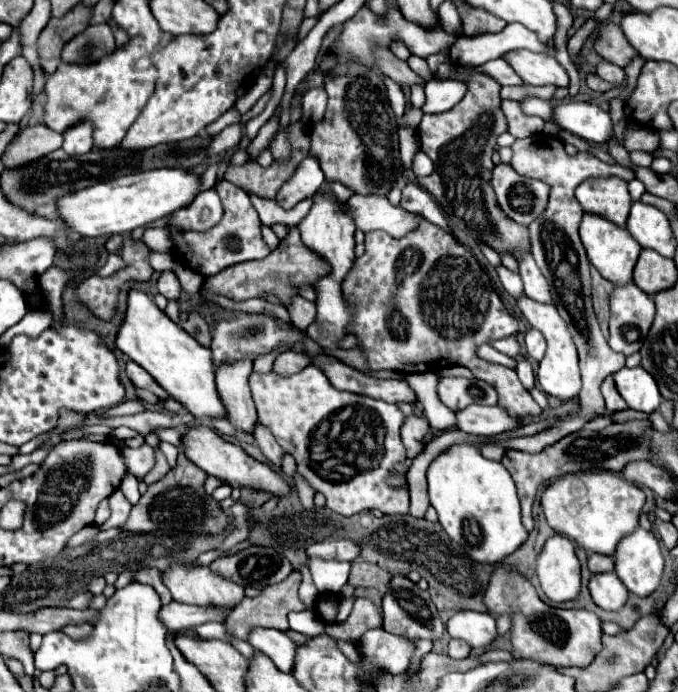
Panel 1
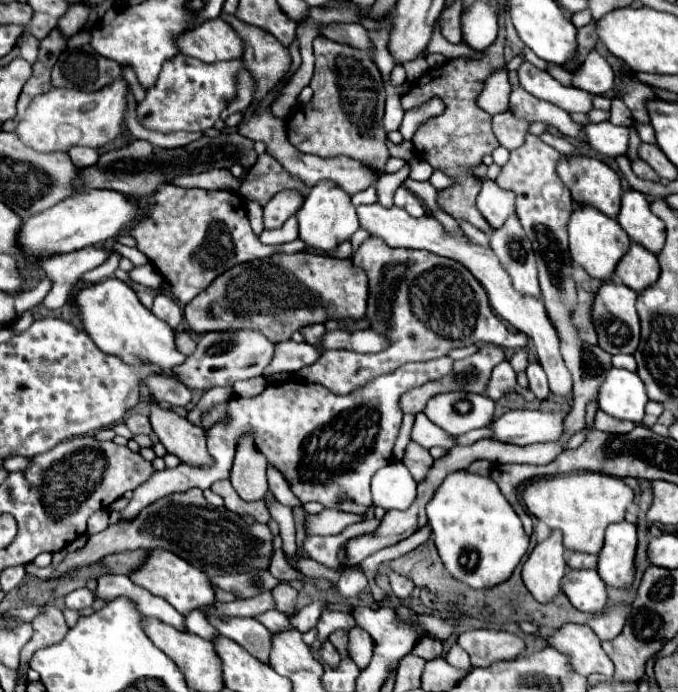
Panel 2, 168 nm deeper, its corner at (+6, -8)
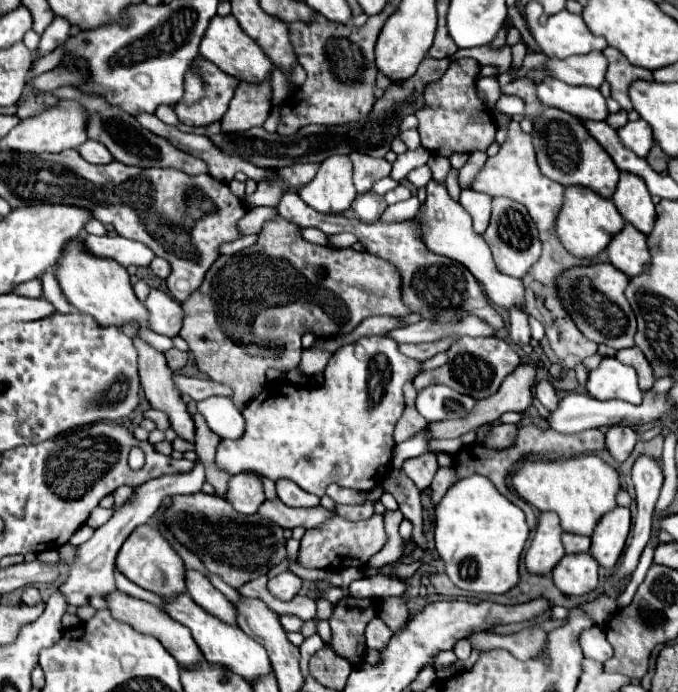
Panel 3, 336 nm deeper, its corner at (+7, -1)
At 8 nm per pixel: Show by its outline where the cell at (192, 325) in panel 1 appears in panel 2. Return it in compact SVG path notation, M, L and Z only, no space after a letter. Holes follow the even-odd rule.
M177 334L177 340L175 340L175 346L177 350L183 354L183 356L191 356L193 354L193 348L195 348L195 342L191 340L189 334Z

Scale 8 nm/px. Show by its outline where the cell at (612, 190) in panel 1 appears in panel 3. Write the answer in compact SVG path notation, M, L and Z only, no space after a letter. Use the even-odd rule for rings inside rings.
M554 107L544 109L542 115L534 119L532 139L536 147L538 165L546 177L562 183L564 187L588 187L606 199L614 195L620 171L616 169L616 165L612 165L608 153L604 153L604 149L600 149L600 145L596 145L596 141L592 141L592 137L588 137L584 129L580 129L580 125L576 125L576 119L570 113L564 113Z

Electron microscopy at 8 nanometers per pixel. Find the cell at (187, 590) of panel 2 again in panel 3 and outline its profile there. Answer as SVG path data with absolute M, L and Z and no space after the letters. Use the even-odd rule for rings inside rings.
M140 525L132 531L132 535L122 545L116 567L136 585L148 589L160 597L176 597L178 593L186 593L186 567L176 549L168 543L168 539L154 525Z

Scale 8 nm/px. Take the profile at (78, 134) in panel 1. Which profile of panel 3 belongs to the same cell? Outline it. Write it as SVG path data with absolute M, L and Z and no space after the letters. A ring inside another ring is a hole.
M88 139L86 143L82 143L82 145L78 147L78 153L80 153L88 163L110 163L110 161L112 161L110 151L108 151L102 143L92 141L92 139Z

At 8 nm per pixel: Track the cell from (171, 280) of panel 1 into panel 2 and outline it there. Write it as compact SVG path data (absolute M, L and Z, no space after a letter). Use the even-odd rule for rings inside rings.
M157 294L157 296L155 296L155 302L153 302L151 312L153 312L159 320L167 322L173 330L175 330L175 328L179 326L179 322L183 320L183 310L181 310L181 306L179 306L173 298L169 298L169 296L165 296L165 294Z

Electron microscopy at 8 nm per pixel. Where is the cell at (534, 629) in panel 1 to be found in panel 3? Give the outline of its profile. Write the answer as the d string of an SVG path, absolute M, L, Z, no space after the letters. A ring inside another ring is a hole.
M594 625L592 629L584 629L580 633L580 645L584 651L584 657L604 663L612 657L612 645L606 641L606 633L602 627Z

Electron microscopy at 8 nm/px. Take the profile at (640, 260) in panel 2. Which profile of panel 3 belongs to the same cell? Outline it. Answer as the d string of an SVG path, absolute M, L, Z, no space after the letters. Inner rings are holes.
M626 225L608 245L606 249L610 263L626 273L628 277L636 277L646 271L650 265L650 251L646 245L646 235L632 225Z

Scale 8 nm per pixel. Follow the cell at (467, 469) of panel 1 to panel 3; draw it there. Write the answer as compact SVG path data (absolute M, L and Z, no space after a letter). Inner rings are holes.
M484 475L456 481L434 509L436 551L446 561L450 581L472 593L506 593L518 583L518 565L528 539L520 507L510 503Z

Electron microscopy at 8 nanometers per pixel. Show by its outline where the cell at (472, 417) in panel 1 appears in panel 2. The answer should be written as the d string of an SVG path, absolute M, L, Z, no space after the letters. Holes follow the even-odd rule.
M513 410L491 422L493 438L509 444L537 444L553 442L563 436L563 420L567 412L541 412L541 410Z

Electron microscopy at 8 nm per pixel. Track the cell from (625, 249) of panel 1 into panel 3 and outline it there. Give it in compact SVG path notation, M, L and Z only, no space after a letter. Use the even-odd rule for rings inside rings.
M566 187L564 193L564 205L556 219L556 233L558 239L564 243L566 251L576 257L596 257L602 253L616 233L620 233L624 227L624 219L620 217L618 209L612 205L610 199L600 199L596 193L588 193L588 189L580 187Z

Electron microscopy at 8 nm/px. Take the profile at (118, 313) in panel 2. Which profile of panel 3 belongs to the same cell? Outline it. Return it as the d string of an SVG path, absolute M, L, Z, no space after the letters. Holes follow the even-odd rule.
M80 237L72 245L68 245L68 249L64 249L64 255L58 263L56 279L70 305L76 311L94 317L100 327L108 327L108 325L122 327L126 323L136 327L148 325L148 309L134 295L128 271L122 265L116 265L116 261L90 257L82 247Z

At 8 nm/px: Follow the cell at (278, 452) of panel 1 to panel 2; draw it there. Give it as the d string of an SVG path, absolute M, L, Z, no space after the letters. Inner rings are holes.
M267 468L267 478L269 478L269 490L271 494L285 506L289 508L297 508L297 506L303 506L301 500L297 500L297 496L291 492L287 480L283 478L283 474L275 468Z

